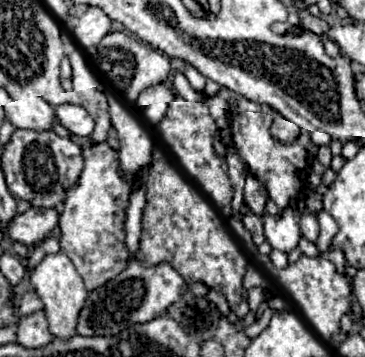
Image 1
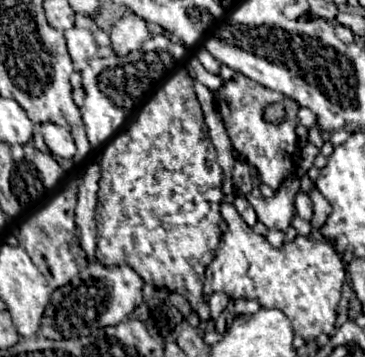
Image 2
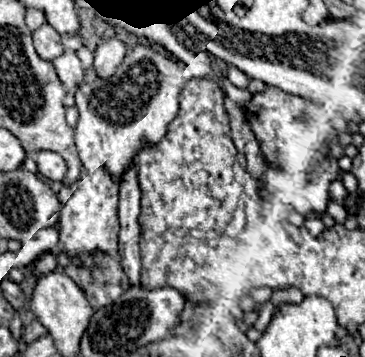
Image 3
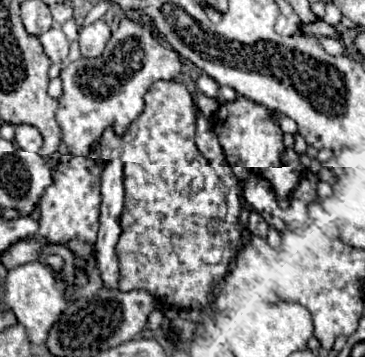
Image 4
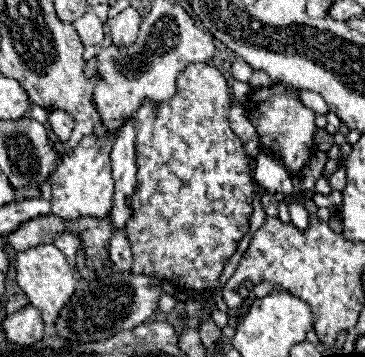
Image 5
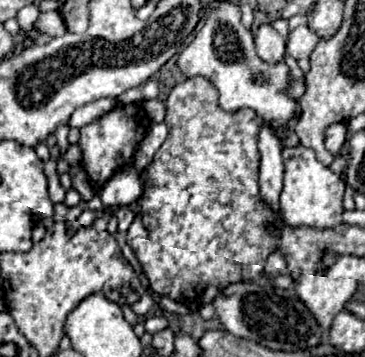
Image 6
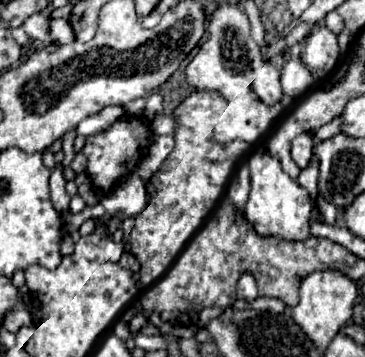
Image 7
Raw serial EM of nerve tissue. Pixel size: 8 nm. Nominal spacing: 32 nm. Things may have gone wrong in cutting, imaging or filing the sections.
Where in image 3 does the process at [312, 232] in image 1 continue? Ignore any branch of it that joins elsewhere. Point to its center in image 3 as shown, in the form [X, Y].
[338, 192]

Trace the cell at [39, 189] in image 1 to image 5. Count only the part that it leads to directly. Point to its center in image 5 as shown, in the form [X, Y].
[22, 150]

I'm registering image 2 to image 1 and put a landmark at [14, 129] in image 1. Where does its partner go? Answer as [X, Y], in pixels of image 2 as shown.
[0, 145]

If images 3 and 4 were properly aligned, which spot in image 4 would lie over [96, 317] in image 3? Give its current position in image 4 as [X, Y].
[69, 311]

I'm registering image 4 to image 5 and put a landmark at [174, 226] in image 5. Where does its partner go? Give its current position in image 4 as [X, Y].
[161, 245]

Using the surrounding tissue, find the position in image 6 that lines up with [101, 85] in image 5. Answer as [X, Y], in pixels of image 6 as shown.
[292, 98]

